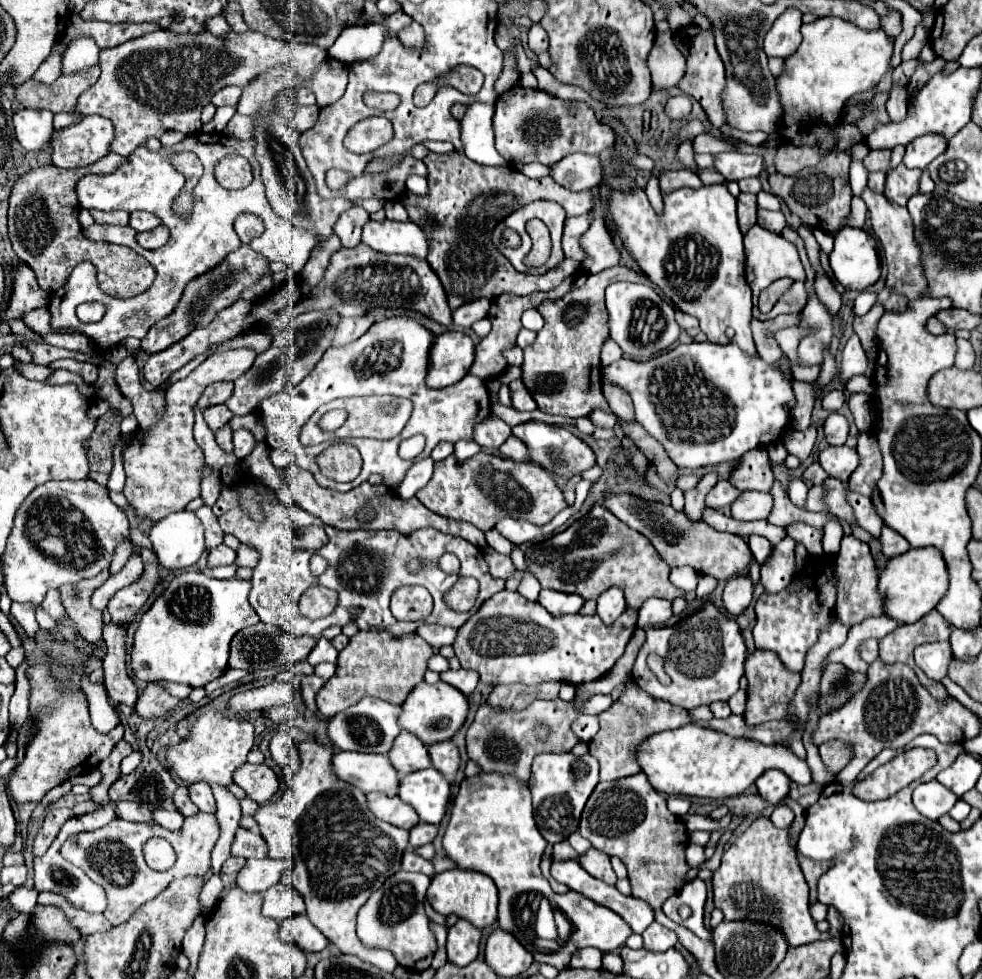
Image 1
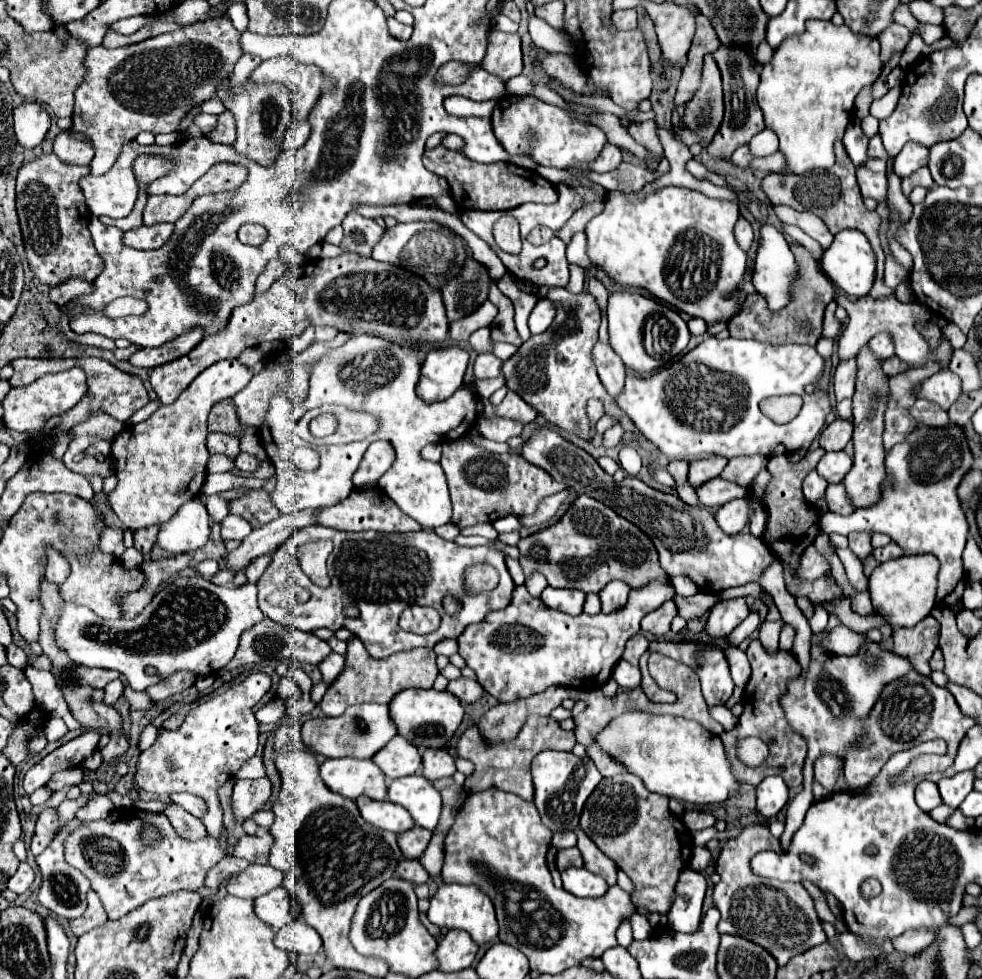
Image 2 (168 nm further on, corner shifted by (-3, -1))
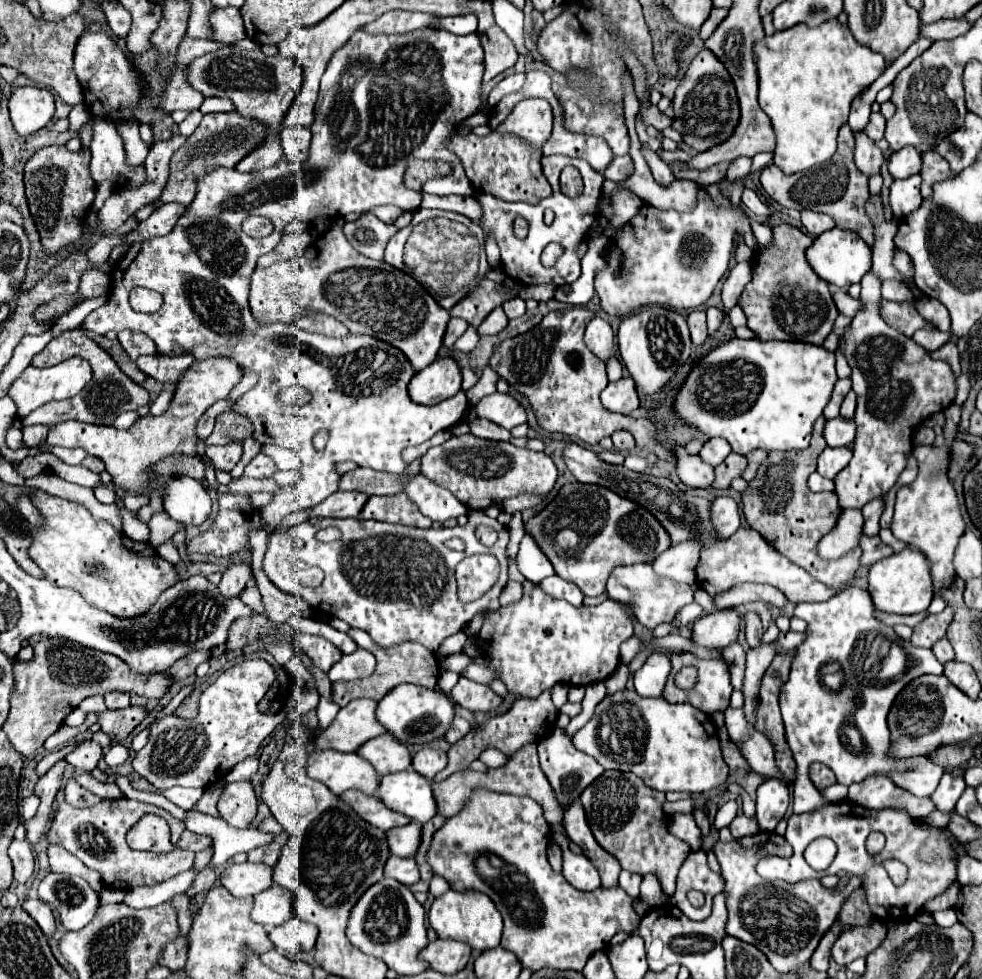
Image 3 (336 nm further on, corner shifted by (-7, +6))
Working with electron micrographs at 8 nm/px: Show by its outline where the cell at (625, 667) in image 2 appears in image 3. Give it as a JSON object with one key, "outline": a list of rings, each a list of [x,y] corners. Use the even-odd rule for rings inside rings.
{"outline":[[[666,652],[652,654],[640,670],[634,672],[634,688],[642,696],[662,696],[668,674],[672,672]]]}

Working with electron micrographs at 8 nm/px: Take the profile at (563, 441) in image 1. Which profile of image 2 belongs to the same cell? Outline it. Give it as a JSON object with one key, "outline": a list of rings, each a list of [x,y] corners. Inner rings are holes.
{"outline":[[[538,427],[524,443],[520,455],[548,471],[556,481],[572,487],[576,493],[584,493],[602,501],[620,517],[640,527],[654,541],[664,571],[670,577],[690,577],[700,591],[716,593],[728,587],[740,587],[750,581],[758,581],[762,569],[772,563],[772,553],[764,541],[750,533],[726,535],[704,507],[688,507],[678,495],[660,493],[642,483],[638,477],[626,477],[626,485],[618,485],[608,473],[602,471],[592,455],[566,441],[552,429]]]}

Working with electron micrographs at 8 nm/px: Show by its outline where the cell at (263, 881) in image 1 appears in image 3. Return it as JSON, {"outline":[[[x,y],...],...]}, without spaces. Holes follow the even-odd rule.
{"outline":[[[252,862],[230,864],[220,872],[220,882],[230,894],[238,898],[256,896],[274,884],[272,868],[262,864],[252,864]]]}

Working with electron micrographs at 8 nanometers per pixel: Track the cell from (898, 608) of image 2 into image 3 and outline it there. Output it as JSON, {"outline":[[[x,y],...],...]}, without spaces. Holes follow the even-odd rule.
{"outline":[[[904,548],[898,554],[888,556],[886,560],[876,562],[868,572],[868,592],[874,600],[874,606],[888,614],[918,614],[926,612],[934,592],[930,578],[930,564],[920,550]]]}

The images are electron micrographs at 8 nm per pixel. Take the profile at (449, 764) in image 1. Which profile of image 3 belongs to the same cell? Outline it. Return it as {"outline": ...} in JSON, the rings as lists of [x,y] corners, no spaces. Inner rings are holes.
{"outline":[[[422,748],[412,756],[412,768],[426,780],[432,780],[440,770],[446,768],[446,752]]]}

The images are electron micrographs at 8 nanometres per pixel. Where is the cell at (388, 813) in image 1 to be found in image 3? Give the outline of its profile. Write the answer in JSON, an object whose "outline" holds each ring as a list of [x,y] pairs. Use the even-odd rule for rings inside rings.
{"outline":[[[348,790],[340,796],[362,820],[366,820],[370,826],[388,832],[396,826],[406,826],[410,820],[404,814],[394,814],[392,810],[386,810],[382,802],[378,802],[374,796],[366,796],[358,790]]]}

